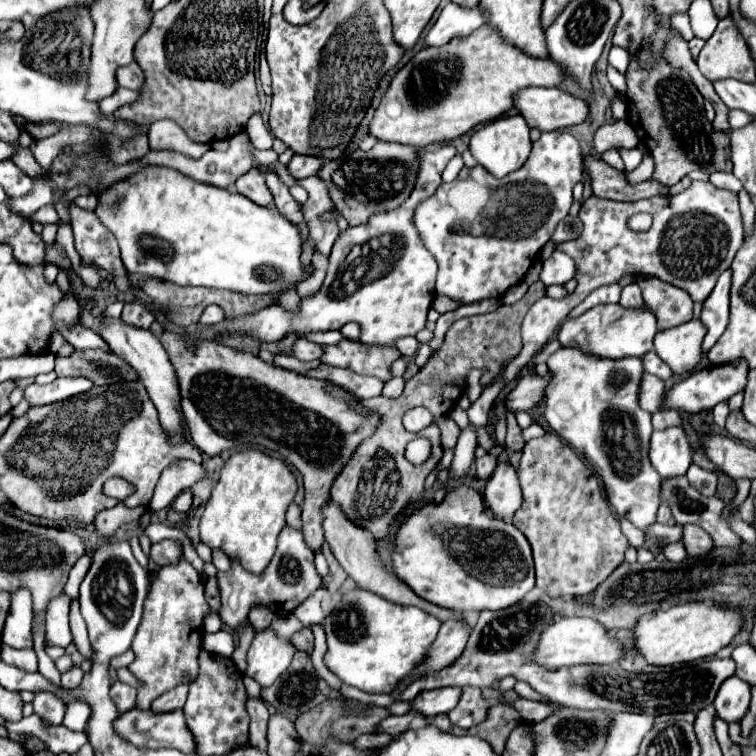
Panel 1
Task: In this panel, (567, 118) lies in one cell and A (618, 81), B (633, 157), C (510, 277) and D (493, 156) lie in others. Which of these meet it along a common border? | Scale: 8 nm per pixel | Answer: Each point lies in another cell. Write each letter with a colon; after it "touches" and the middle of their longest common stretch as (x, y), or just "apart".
A: apart
B: apart
C: touches (552, 130)
D: touches (523, 118)

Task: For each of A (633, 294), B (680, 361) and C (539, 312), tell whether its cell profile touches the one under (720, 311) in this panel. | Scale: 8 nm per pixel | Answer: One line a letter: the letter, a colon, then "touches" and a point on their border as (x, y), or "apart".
A: apart
B: touches (704, 334)
C: touches (715, 283)

